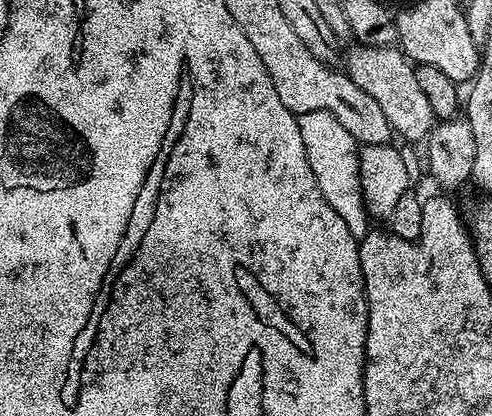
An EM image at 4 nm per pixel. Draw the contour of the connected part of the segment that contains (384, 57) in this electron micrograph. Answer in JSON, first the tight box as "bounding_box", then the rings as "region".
{"bounding_box":[344,45,435,140],"region":[[[354,45],[350,52],[345,52],[344,70],[368,97],[372,97],[380,104],[384,117],[388,117],[390,130],[402,139],[425,140],[434,128],[435,118],[432,105],[428,105],[420,85],[416,82],[415,64],[406,58],[405,53],[397,46],[364,47]]]}

